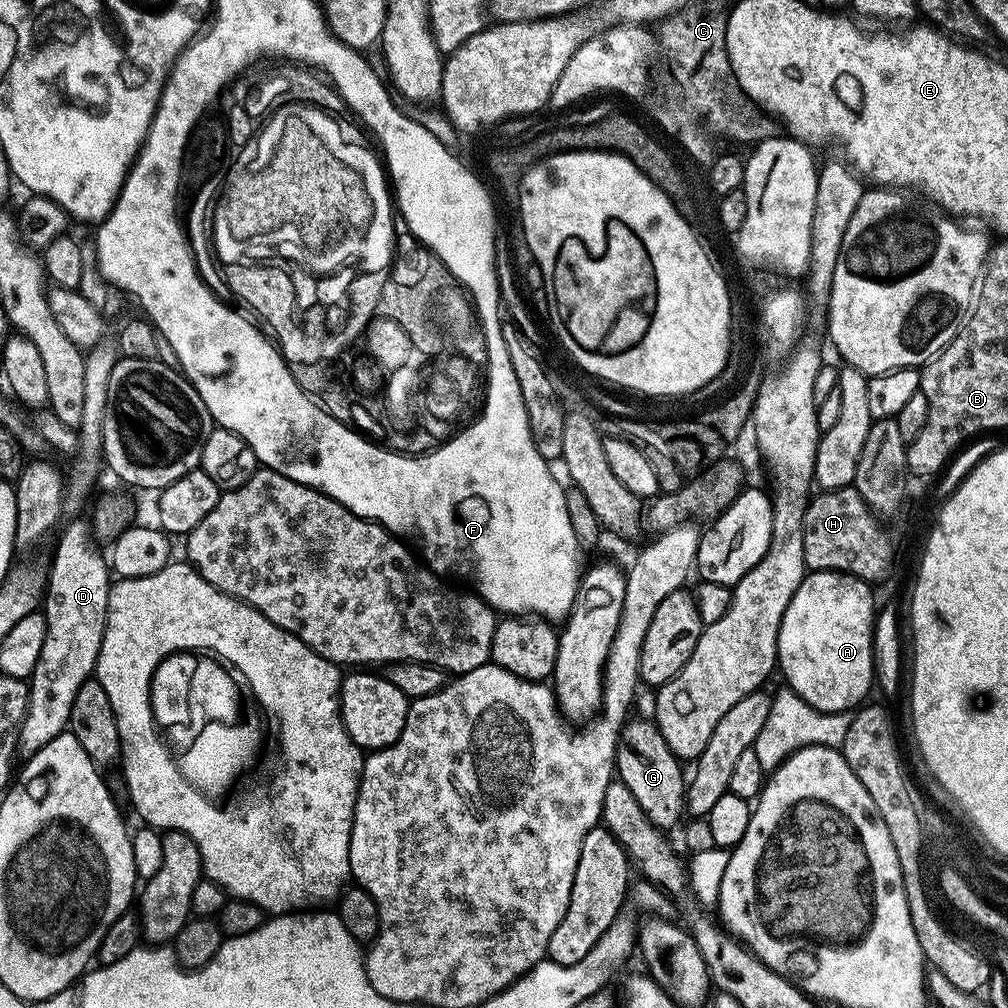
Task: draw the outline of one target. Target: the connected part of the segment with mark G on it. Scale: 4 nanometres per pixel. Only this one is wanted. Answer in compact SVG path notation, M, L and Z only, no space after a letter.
M632 718L620 729L616 741L615 775L624 781L638 806L642 806L646 818L658 829L669 830L685 819L686 774L684 776L680 768L683 768L681 761L677 760L670 746L666 746L666 738L662 738L660 728L651 719Z

